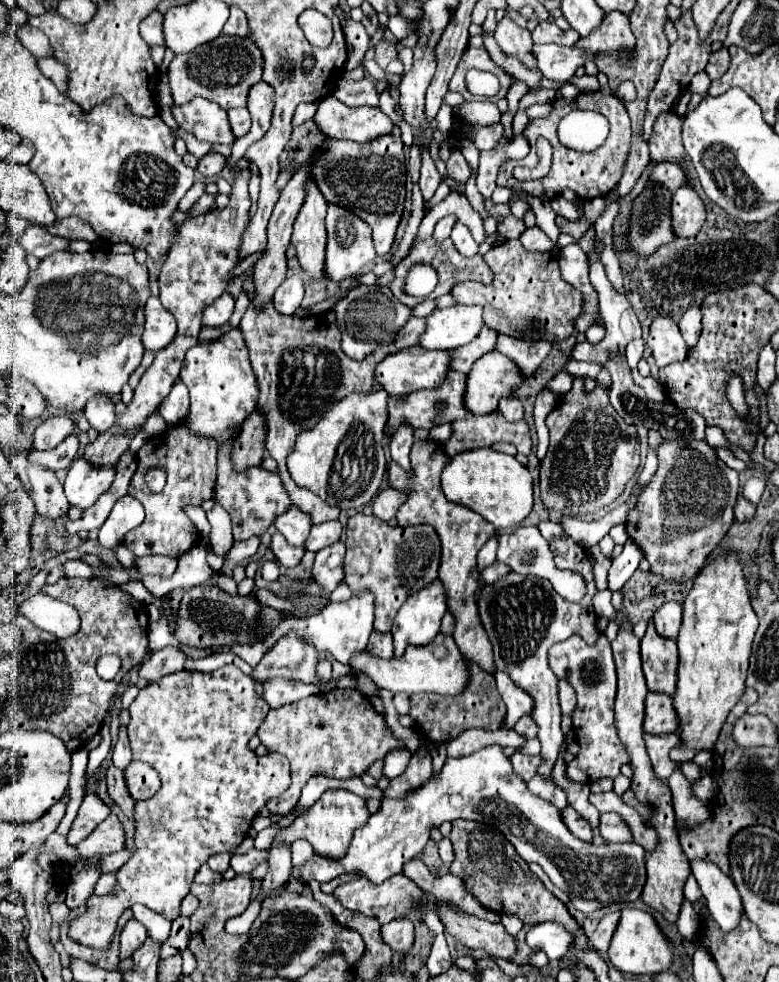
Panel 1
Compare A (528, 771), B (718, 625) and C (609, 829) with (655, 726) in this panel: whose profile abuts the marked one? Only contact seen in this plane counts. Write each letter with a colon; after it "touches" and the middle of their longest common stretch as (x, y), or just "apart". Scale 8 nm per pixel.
A: apart
B: touches (675, 713)
C: apart

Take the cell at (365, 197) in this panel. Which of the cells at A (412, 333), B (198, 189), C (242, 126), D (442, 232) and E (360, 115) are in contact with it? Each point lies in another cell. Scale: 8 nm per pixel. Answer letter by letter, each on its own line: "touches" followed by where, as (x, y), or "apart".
A: apart
B: apart
C: apart
D: apart
E: touches (359, 142)

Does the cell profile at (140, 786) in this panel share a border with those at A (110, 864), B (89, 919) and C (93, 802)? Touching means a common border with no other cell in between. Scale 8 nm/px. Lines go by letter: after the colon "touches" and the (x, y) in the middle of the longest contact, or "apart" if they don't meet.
A: apart
B: touches (158, 776)
C: apart

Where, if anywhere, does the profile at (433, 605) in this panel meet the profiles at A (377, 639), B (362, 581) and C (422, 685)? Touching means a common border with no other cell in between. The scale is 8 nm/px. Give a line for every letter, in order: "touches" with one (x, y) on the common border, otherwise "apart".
A: touches (393, 641)
B: touches (406, 599)
C: touches (416, 645)

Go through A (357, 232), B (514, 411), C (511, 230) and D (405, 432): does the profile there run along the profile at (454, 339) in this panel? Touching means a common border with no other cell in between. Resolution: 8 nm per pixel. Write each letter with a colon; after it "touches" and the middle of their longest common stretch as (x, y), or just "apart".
A: apart
B: apart
C: apart
D: apart

